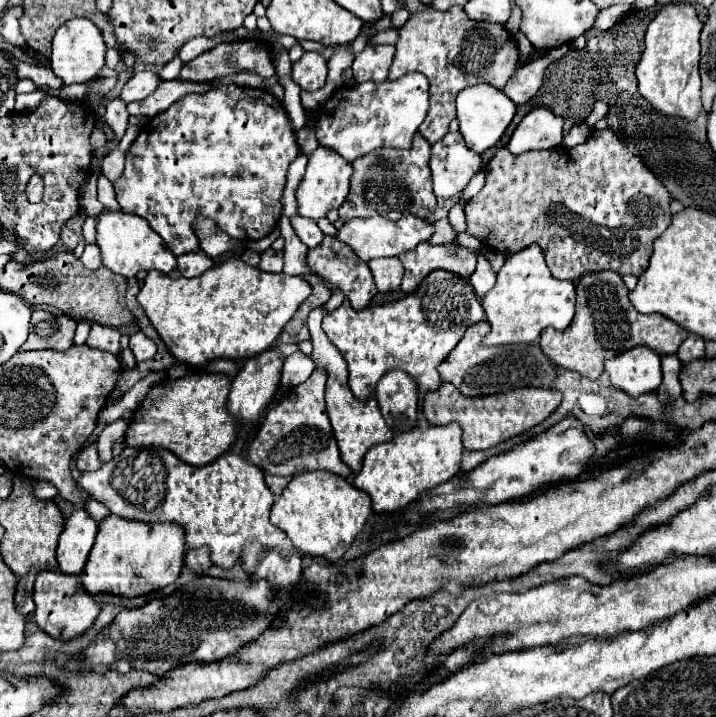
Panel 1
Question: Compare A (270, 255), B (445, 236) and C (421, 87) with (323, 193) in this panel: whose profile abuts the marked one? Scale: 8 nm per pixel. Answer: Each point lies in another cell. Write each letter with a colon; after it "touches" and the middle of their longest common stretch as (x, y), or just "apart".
A: apart
B: apart
C: touches (335, 152)

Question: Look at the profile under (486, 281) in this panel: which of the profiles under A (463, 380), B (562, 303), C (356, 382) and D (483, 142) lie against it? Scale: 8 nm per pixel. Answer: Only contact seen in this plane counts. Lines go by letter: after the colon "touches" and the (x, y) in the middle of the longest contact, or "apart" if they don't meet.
A: apart
B: touches (491, 288)
C: touches (473, 288)
D: apart

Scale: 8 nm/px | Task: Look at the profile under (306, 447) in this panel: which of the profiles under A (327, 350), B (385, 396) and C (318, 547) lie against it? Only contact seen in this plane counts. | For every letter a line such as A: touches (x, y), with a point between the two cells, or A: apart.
A: touches (330, 423)
B: apart
C: touches (313, 470)

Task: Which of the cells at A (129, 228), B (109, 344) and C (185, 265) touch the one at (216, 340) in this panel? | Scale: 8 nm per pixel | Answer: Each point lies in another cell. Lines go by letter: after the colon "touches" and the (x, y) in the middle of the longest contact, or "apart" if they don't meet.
A: touches (162, 272)
B: apart
C: touches (192, 276)

